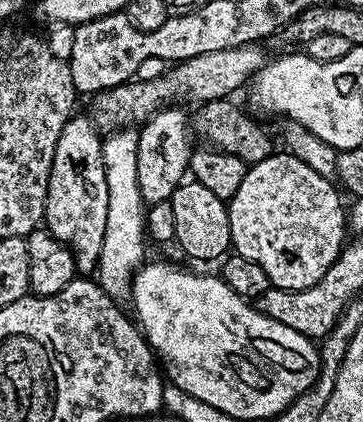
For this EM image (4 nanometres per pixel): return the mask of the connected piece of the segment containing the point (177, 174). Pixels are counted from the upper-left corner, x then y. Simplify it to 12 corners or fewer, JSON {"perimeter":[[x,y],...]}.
{"perimeter":[[163,107],[138,129],[144,205],[170,200],[188,175],[193,124]]}

